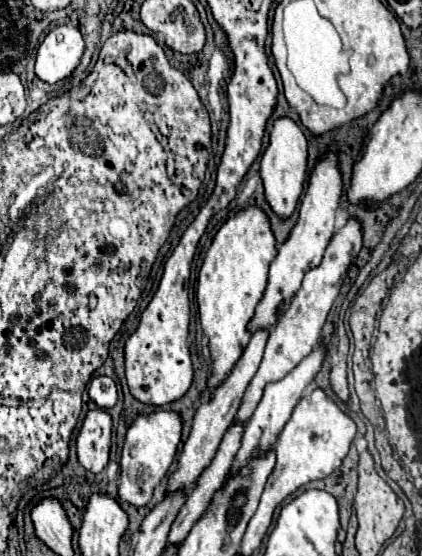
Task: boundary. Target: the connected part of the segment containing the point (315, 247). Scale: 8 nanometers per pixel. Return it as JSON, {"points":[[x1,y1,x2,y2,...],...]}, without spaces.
{"points":[[328,153,322,161,318,161,318,165,314,167,314,173,310,175,310,185,308,191,302,199,300,205,300,215,298,221,288,237,288,241,278,249,278,257,272,261,270,265,270,277,268,277,268,287,264,291,264,297,260,299,256,313,252,317,252,321,248,323,248,331,260,331,260,329,272,329,282,311,286,309,286,305,294,299,294,295,298,293,304,273,318,267,324,251,334,235,334,219,336,219,336,207,340,201,340,191,342,191,342,177,340,171,336,167,338,159,334,153]]}

